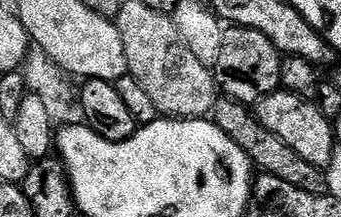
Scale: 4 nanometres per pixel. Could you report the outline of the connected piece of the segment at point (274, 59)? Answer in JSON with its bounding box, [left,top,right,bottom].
[212,26,283,104]

